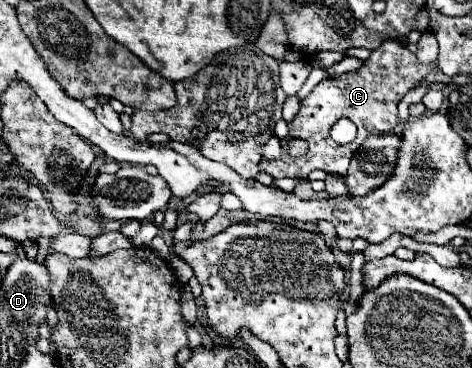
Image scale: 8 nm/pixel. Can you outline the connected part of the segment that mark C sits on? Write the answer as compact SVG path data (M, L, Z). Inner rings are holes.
M385 40L381 48L371 52L371 58L363 62L357 72L347 72L339 78L331 78L319 82L307 98L301 100L301 108L297 116L289 122L289 136L283 140L283 154L277 160L261 162L261 172L267 172L273 178L305 178L313 170L323 170L329 174L345 176L349 168L349 160L353 152L361 146L361 142L371 134L391 132L397 124L397 104L401 98L413 90L429 72L437 70L437 64L419 64L415 54L411 54L405 46L393 40ZM339 118L349 118L357 126L357 138L351 144L337 144L331 140L329 130ZM303 138L309 142L309 152L303 158L291 158L287 154L287 140Z

